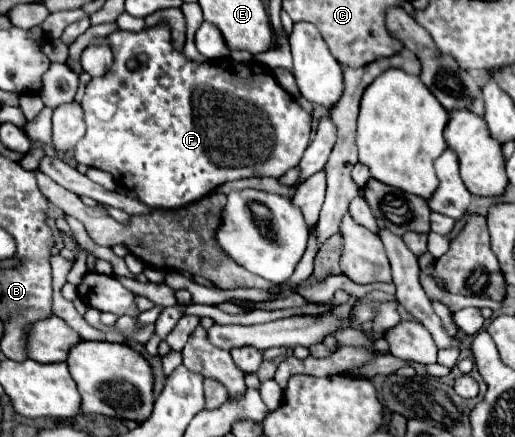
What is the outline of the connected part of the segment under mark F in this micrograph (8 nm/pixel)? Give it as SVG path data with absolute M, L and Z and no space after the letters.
M158 24L154 28L146 28L144 32L126 32L118 30L108 36L112 42L112 52L114 52L114 64L110 72L102 78L92 78L90 84L86 86L86 94L82 100L82 110L84 110L84 122L86 122L86 136L76 144L74 158L78 164L86 164L104 172L110 172L112 178L138 194L138 198L144 204L150 204L152 208L182 208L188 206L192 200L200 200L200 196L208 196L208 192L216 190L218 186L230 182L230 180L240 180L240 178L252 178L252 176L270 176L270 178L280 178L286 174L290 168L298 166L304 150L310 144L310 114L302 110L296 100L276 82L276 78L270 74L268 68L256 64L256 74L254 66L250 64L240 64L230 58L220 60L220 62L208 62L208 64L198 64L190 62L182 52L176 52L172 48L170 40L170 28L166 24Z

